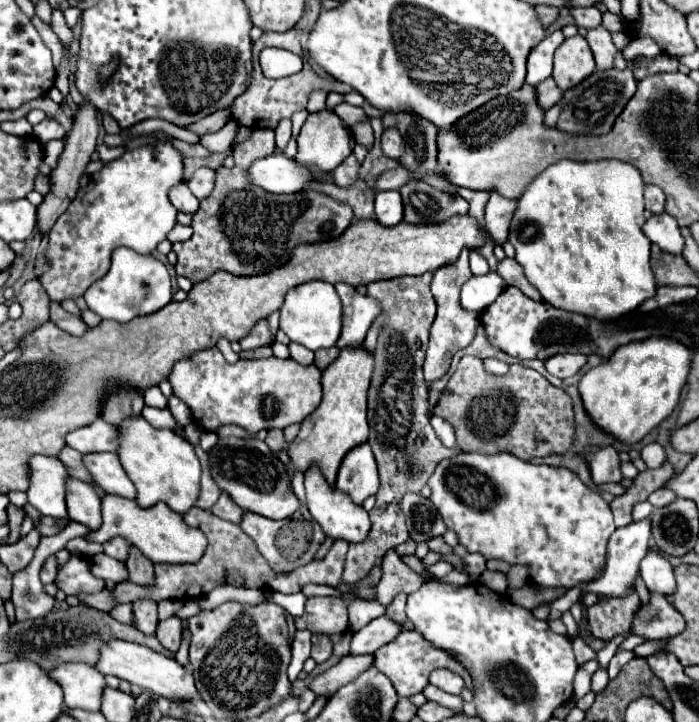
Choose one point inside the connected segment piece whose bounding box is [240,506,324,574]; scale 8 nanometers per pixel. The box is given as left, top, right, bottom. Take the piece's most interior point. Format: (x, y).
(290, 543)

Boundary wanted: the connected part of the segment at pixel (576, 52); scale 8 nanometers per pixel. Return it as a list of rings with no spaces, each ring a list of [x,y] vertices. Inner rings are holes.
[[[580,34],[566,38],[554,54],[552,76],[560,90],[568,90],[568,88],[580,84],[594,70],[596,70],[594,56],[590,52],[586,38]]]

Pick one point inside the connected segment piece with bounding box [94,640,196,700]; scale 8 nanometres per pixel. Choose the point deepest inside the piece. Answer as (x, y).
(139, 665)

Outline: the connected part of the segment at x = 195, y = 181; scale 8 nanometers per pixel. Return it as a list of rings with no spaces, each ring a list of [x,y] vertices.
[[[198,168],[194,172],[194,176],[188,180],[188,188],[192,190],[192,194],[198,200],[206,198],[214,188],[214,170],[212,168]]]

